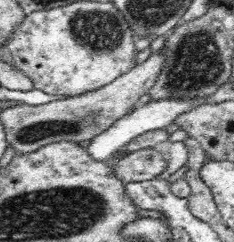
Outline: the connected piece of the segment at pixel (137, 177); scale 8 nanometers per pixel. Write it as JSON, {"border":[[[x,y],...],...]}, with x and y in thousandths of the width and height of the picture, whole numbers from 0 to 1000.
{"border":[[[603,616],[500,665],[491,723],[534,752],[607,752],[667,740],[714,694],[701,645],[658,616]]]}

